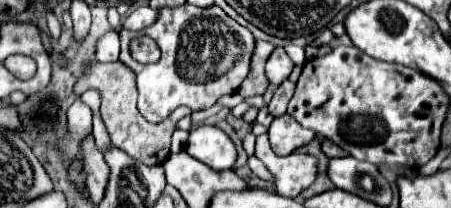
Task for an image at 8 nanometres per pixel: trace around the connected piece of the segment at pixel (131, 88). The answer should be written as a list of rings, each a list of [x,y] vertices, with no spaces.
[[[95,62],[89,66],[87,74],[79,80],[93,80],[93,88],[97,88],[101,92],[101,118],[111,136],[111,144],[125,150],[129,156],[133,156],[135,160],[139,160],[147,166],[159,166],[167,160],[169,148],[171,148],[171,134],[173,134],[177,122],[191,114],[190,108],[178,107],[161,124],[149,124],[137,110],[135,74],[131,74],[131,68],[123,66],[123,62],[111,62],[111,64]]]

